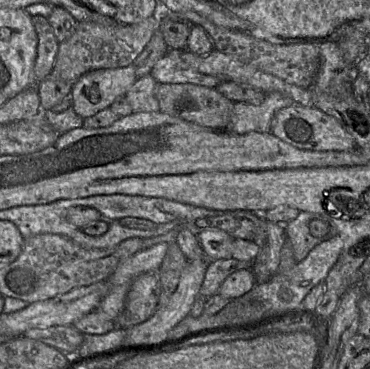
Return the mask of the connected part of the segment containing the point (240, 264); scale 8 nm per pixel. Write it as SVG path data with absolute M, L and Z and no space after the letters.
M223 258L209 262L199 295L210 298L218 293L223 281L238 270L252 270L252 261L241 261L234 258Z

